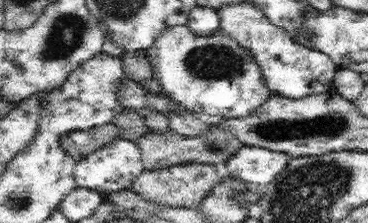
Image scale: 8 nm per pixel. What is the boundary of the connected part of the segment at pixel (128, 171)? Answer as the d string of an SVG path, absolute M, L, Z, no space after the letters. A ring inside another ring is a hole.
M118 139L95 150L92 154L85 155L84 158L77 158L77 187L88 188L106 196L122 189L131 189L142 172L145 172L145 167L137 143Z

